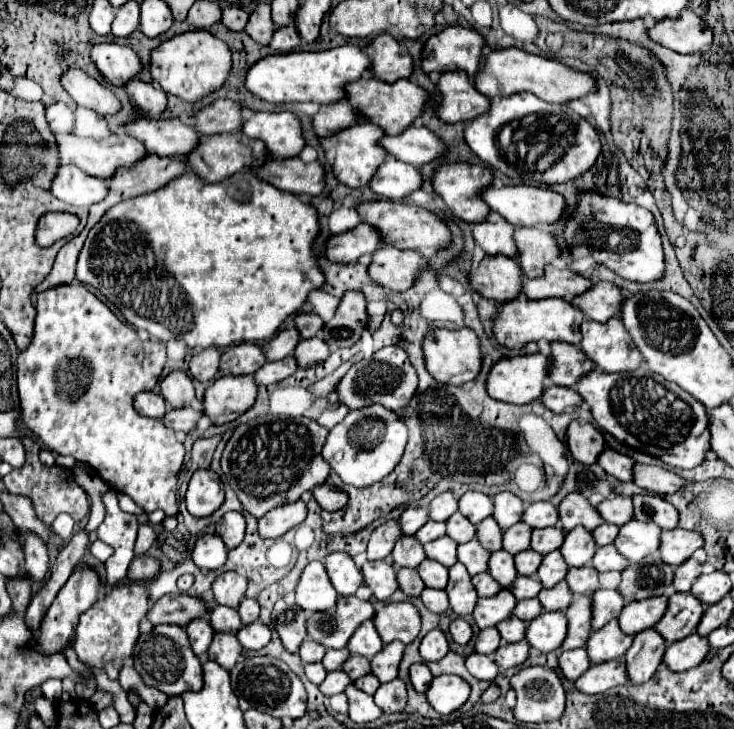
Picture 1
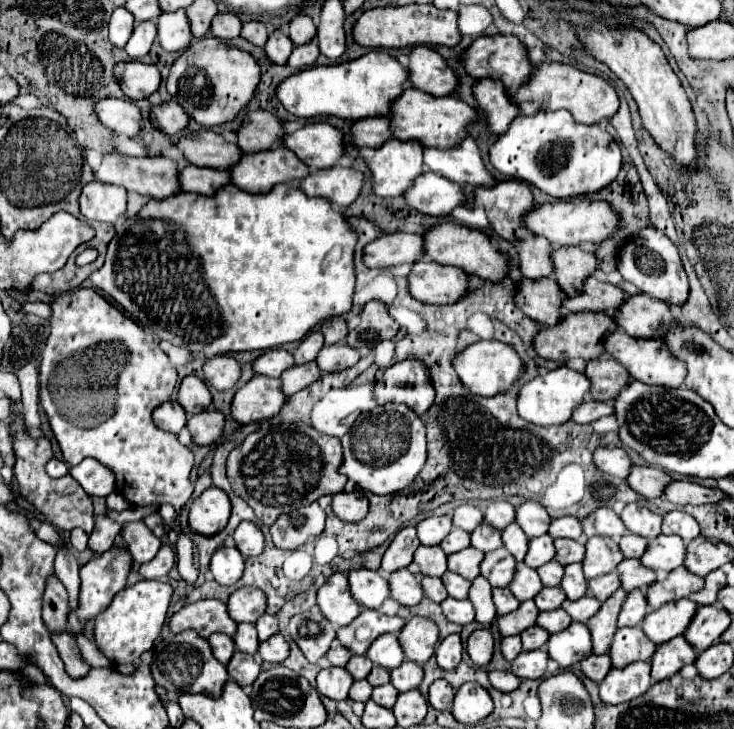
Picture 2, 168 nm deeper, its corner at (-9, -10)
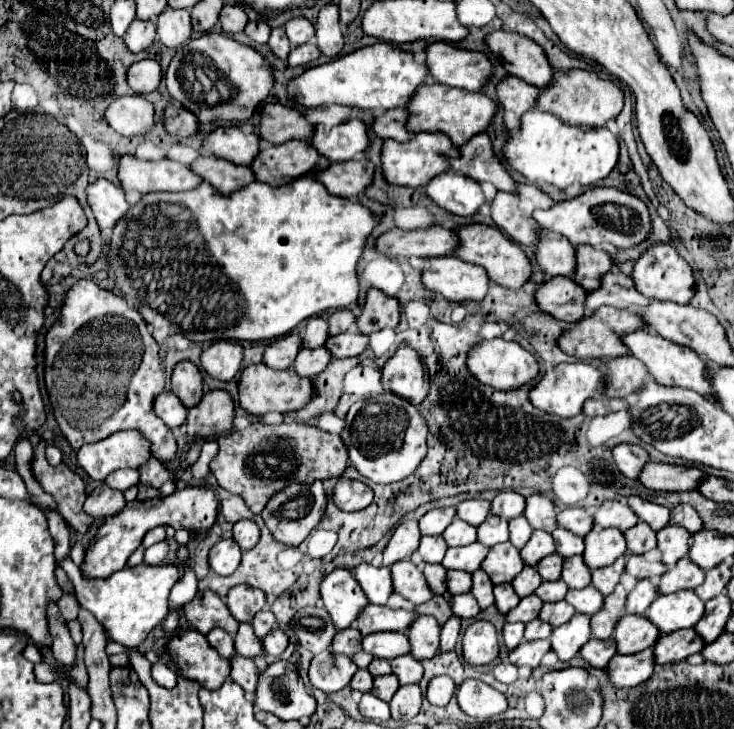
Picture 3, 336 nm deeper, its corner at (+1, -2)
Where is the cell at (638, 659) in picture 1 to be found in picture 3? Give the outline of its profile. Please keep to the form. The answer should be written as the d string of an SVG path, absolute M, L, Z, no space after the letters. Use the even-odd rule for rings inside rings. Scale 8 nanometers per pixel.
M692 629L660 635L660 639L654 645L654 663L666 665L674 661L684 661L688 655L700 653L702 647L704 641Z

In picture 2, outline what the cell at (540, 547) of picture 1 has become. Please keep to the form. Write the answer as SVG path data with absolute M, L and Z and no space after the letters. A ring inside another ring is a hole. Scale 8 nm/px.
M556 539L556 561L562 565L570 563L582 563L586 555L586 547L574 539Z

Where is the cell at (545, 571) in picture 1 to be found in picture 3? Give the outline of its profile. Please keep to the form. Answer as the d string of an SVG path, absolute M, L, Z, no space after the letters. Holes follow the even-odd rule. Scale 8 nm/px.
M568 557L564 559L564 569L562 569L562 581L570 589L584 589L590 585L590 569L584 565L582 557Z

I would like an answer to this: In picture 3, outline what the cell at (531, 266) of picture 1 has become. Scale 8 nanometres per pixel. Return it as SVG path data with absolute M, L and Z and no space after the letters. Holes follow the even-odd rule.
M576 245L576 269L572 279L586 291L594 291L600 285L600 275L608 273L612 259L606 251L592 245Z

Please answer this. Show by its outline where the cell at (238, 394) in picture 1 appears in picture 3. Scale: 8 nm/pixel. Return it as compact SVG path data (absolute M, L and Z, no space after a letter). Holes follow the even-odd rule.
M264 363L250 365L242 371L240 381L238 381L238 403L244 411L252 415L264 415L268 411L278 411L278 413L290 413L300 407L304 407L312 397L312 383L306 377L298 377L292 369L284 371L274 371L266 367Z

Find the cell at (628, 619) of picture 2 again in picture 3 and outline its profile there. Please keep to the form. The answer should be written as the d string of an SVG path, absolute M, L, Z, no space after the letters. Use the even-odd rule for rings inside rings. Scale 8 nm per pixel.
M648 579L638 581L636 587L626 597L624 611L626 613L638 613L638 615L642 615L650 607L650 603L654 601L654 597L656 597L656 585L652 585Z

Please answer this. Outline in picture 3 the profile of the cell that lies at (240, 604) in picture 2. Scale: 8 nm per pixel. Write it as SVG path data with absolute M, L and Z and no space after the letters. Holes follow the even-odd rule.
M236 585L228 591L226 605L238 621L250 623L252 617L266 605L266 595L260 589L248 585Z

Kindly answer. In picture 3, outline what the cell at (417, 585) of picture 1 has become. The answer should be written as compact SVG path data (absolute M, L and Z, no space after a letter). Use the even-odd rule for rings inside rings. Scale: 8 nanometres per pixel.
M440 563L438 565L426 565L424 567L424 577L426 577L428 587L434 593L438 593L438 595L446 593L446 569Z

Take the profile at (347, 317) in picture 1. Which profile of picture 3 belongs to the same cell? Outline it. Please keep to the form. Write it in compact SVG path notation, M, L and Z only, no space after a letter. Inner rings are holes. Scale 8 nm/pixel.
M368 289L366 305L360 317L356 319L356 329L362 335L370 335L384 327L396 327L398 319L400 319L398 301L394 297L384 295L378 289Z

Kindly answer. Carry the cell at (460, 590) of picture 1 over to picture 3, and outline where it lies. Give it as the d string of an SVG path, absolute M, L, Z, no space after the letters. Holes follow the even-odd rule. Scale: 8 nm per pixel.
M478 569L472 573L472 589L470 593L476 597L480 609L488 609L490 605L494 605L494 595L492 595L492 581L488 579L488 575Z

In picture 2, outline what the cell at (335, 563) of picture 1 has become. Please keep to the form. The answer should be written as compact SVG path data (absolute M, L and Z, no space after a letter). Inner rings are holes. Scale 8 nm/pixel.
M370 569L350 571L348 581L350 581L350 591L354 599L364 609L378 609L390 595L388 581L380 577L376 571L370 571Z

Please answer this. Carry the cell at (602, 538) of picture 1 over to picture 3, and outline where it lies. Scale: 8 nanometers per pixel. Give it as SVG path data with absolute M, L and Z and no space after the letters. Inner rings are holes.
M638 523L632 529L626 529L624 537L626 537L628 551L636 555L642 555L656 547L656 533L646 523Z

